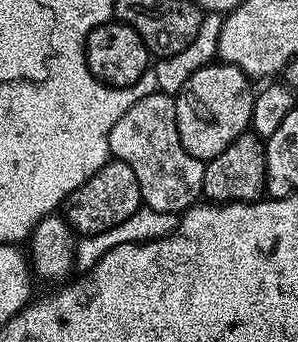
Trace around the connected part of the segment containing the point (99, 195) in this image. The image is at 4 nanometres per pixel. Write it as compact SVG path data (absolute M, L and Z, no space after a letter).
M112 158L101 169L97 169L97 173L93 173L93 177L85 181L85 185L69 193L69 197L61 204L61 214L71 226L72 232L80 236L96 235L133 217L142 203L141 189L137 185L133 169L129 169L129 165L125 165L120 159Z

